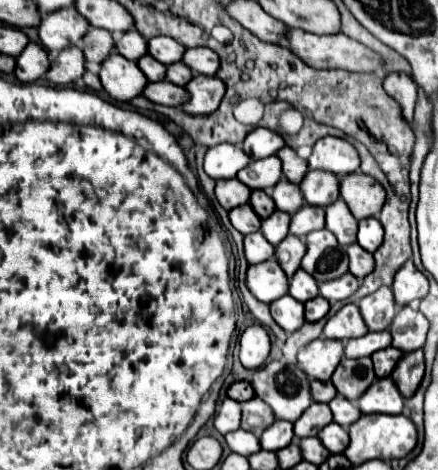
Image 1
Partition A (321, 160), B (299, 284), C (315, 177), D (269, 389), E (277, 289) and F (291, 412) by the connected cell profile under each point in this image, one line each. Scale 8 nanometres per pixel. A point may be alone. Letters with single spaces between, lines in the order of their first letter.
A
B
C
D F
E

